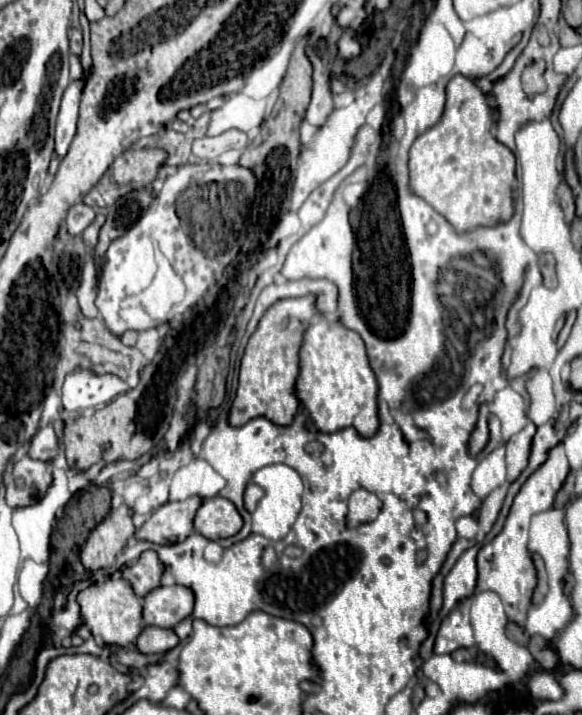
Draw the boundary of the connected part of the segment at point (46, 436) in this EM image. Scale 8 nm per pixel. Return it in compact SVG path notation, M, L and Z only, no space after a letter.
M44 427L40 429L30 445L30 457L32 459L40 459L40 461L52 461L56 455L60 453L60 445L58 445L58 437L54 433L52 427Z

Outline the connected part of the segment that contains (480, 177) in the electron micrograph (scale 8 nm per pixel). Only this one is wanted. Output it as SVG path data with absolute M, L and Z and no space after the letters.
M456 75L446 87L446 109L438 125L420 135L410 149L410 189L442 213L456 231L470 231L514 215L512 185L516 157L492 133L488 95L474 79Z

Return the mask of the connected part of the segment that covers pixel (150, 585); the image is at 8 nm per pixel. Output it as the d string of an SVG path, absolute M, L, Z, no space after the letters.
M144 551L142 557L134 565L130 565L122 571L124 579L130 581L134 593L138 597L144 597L152 589L160 587L162 585L162 581L160 581L162 573L164 573L164 565L158 559L156 551Z

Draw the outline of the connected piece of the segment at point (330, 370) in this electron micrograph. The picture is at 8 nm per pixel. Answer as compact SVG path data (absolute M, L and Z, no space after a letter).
M320 317L304 335L300 349L300 375L296 383L298 399L314 425L324 433L356 427L362 437L372 437L378 427L378 381L370 367L362 337L340 321Z

